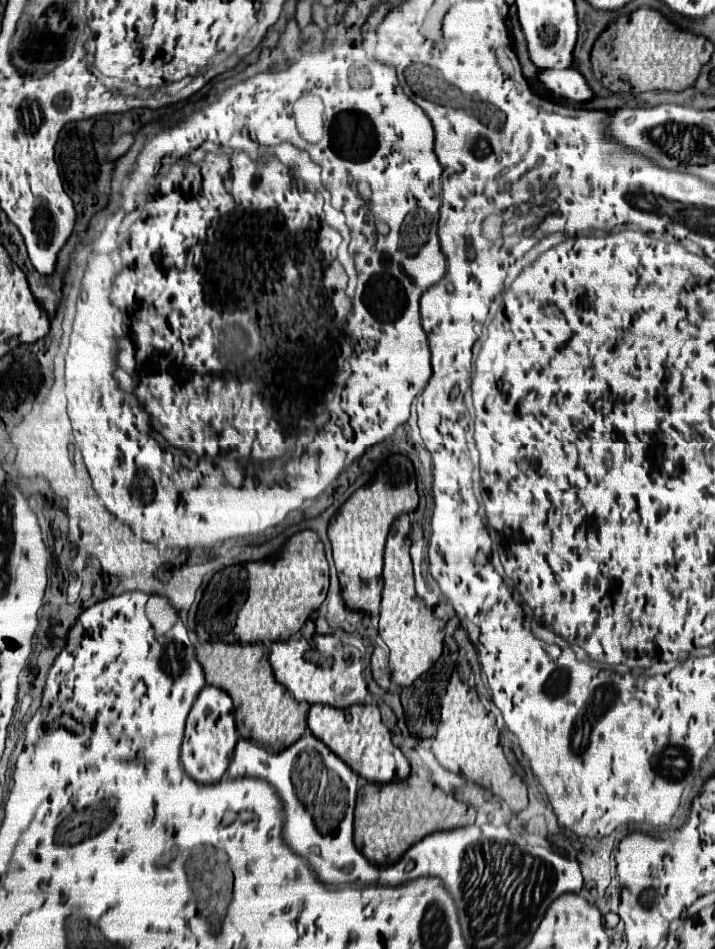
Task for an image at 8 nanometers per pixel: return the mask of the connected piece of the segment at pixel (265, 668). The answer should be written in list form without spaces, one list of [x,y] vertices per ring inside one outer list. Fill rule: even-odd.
[[[205,642],[195,646],[199,664],[203,666],[207,684],[223,688],[235,706],[237,732],[245,736],[245,726],[249,728],[249,738],[253,742],[271,746],[271,750],[281,752],[293,742],[297,742],[305,728],[305,716],[309,704],[299,704],[293,700],[287,688],[283,688],[271,672],[269,666],[269,648],[265,644],[223,644],[223,642]]]

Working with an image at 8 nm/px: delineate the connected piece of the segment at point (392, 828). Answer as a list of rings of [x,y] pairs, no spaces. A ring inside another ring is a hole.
[[[419,776],[395,780],[389,784],[367,782],[359,788],[355,806],[355,846],[379,868],[395,864],[415,842],[437,830],[461,828],[475,822],[475,810],[469,804],[457,802],[451,794],[443,794],[433,782],[423,782]]]

